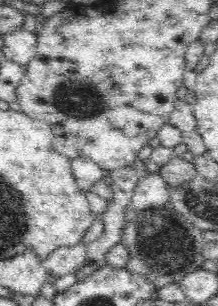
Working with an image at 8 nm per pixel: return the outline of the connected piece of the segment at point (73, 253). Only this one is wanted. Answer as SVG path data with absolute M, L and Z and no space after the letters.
M79 243L75 246L57 248L42 261L42 265L59 279L67 274L82 274L85 260L87 260L86 245Z

